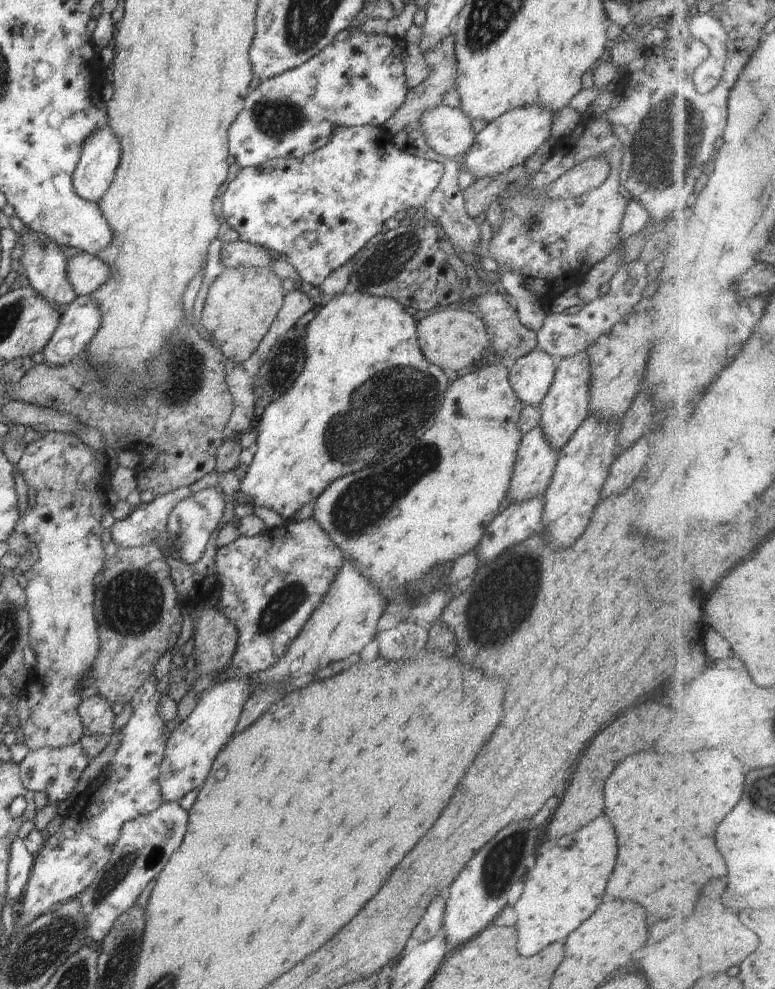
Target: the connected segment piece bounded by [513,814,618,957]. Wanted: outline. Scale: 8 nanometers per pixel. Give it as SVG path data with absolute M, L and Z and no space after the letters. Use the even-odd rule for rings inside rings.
M604 814L595 818L590 824L579 828L576 832L550 841L538 856L538 862L532 860L530 870L525 874L524 892L513 906L517 916L515 924L517 932L517 949L525 957L531 957L539 953L549 944L564 939L578 928L592 912L600 906L604 888L608 884L608 878L616 866L616 836Z

